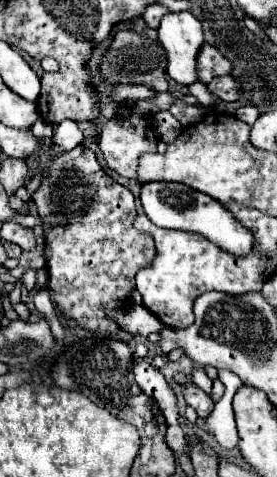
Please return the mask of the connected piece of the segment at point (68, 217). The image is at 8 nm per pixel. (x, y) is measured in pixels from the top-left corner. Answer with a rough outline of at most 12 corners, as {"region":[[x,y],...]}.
{"region":[[77,146],[33,200],[63,316],[113,336],[155,258],[133,194]]}

